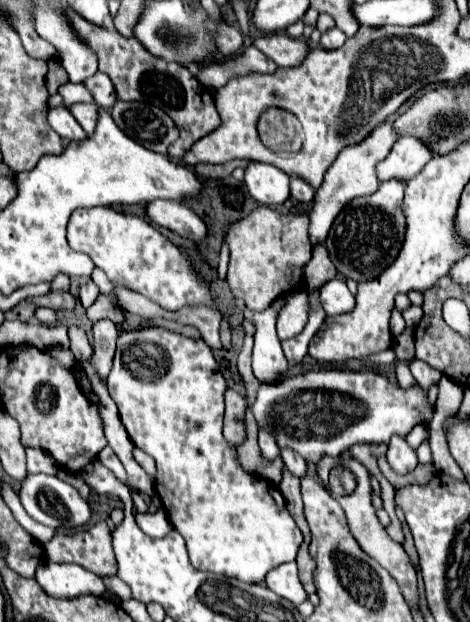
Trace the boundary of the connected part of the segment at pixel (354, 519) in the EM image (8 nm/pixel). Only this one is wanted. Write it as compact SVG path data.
M342 454L342 456L338 456L336 460L334 460L334 456L324 456L324 458L320 458L320 462L316 462L316 474L318 474L322 482L329 479L330 468L334 466L334 462L346 464L346 466L352 470L352 474L356 476L356 480L358 480L358 486L356 486L354 494L350 494L350 496L340 496L340 498L338 498L340 506L342 506L344 512L346 512L346 518L348 518L348 524L350 524L350 530L352 530L354 538L358 540L360 548L362 548L368 556L372 556L372 558L378 560L388 572L392 572L392 576L398 580L400 592L404 594L406 602L408 602L408 604L418 604L418 582L416 582L418 578L416 578L416 570L412 568L410 558L408 558L408 554L404 552L404 548L402 548L400 544L396 544L396 542L386 534L386 528L378 522L376 510L374 510L374 506L372 506L372 488L370 488L370 474L368 474L368 470L366 470L358 460L354 460L354 458L348 456L348 454Z

